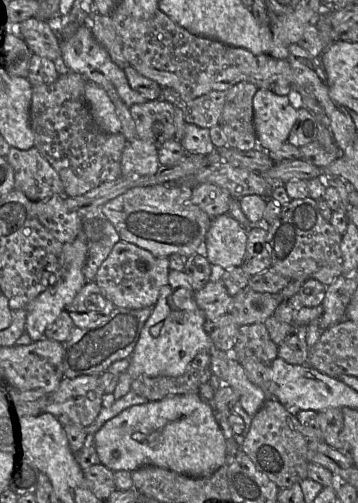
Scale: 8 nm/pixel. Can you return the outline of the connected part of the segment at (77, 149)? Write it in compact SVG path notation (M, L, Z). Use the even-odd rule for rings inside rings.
M65 71L54 83L34 85L32 88L30 123L34 134L35 148L58 172L63 182L64 194L67 197L84 195L102 183L122 176L121 157L127 140L122 133L105 133L96 126L84 98L87 81L81 74Z

